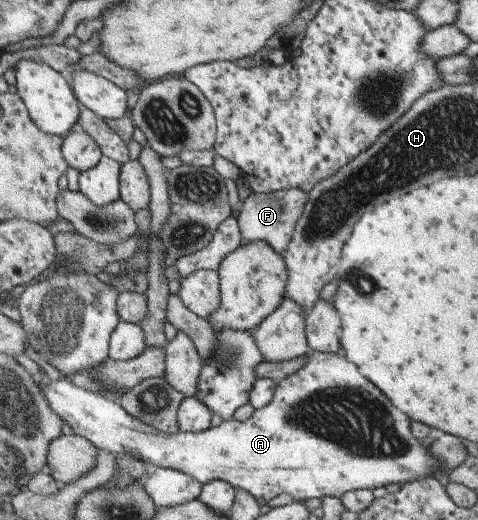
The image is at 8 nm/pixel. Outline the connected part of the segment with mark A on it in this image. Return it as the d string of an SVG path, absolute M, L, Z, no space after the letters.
M311 350L309 356L307 356L307 364L305 364L299 372L290 374L286 379L281 381L281 384L279 384L277 390L275 390L273 400L271 400L265 408L256 409L246 421L231 419L201 432L179 431L173 434L161 432L161 430L149 426L145 420L139 420L139 418L135 418L135 416L129 414L120 402L108 396L101 396L101 394L95 394L95 392L89 392L89 390L85 390L85 388L73 384L71 380L60 378L59 380L55 380L55 382L50 381L49 384L41 384L40 386L43 388L45 396L47 396L49 404L51 404L51 408L72 428L75 434L83 435L85 438L88 438L91 442L94 442L95 446L99 449L112 452L115 456L125 454L125 452L135 452L135 454L141 456L141 460L143 460L145 464L149 463L153 466L175 469L187 473L203 484L215 480L227 480L227 482L231 482L237 490L239 488L249 490L249 492L253 493L253 496L259 498L259 500L273 500L273 498L277 498L279 494L290 494L294 501L305 501L311 498L341 498L344 494L359 489L373 490L391 483L402 485L407 484L407 482L413 482L413 480L421 480L421 478L435 478L435 476L433 476L433 470L437 470L437 466L439 466L439 462L427 452L427 448L423 447L419 440L415 440L415 434L412 432L409 416L403 414L401 410L397 410L397 408L393 406L393 402L359 370L359 366L357 366L355 362L351 362L343 353L324 353Z

